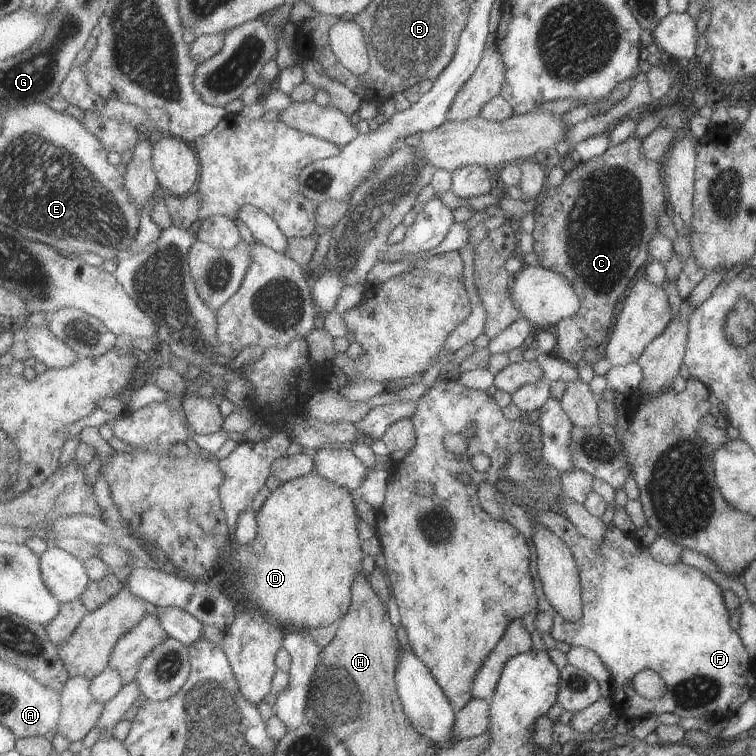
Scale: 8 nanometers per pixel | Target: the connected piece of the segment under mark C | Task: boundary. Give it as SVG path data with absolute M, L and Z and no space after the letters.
M631 136L617 146L609 146L600 156L573 166L559 186L546 185L541 202L532 211L535 220L532 252L539 266L563 276L580 303L574 316L559 320L552 329L557 340L554 355L563 361L576 364L583 347L605 346L612 330L613 309L625 290L625 274L632 278L647 260L648 243L658 228L658 217L669 211L660 176L661 161L644 160L639 153L640 142Z

